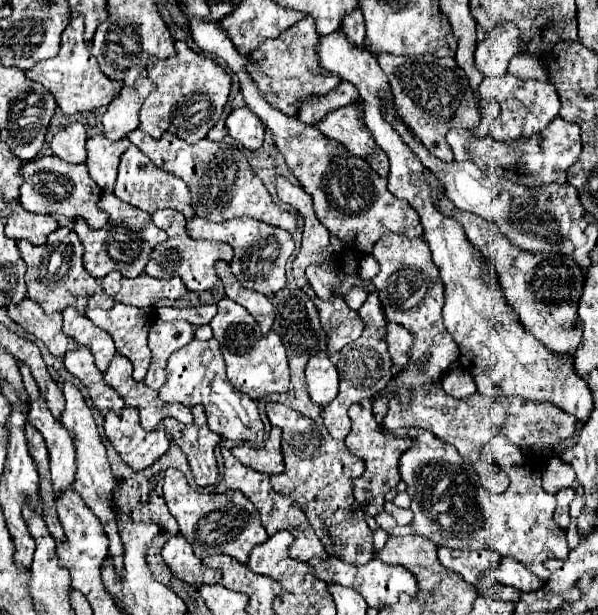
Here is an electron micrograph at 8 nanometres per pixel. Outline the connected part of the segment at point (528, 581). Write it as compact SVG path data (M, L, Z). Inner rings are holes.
M502 558L500 564L492 570L492 578L500 584L514 586L520 592L532 592L544 586L540 578L536 578L532 572L528 572L520 562L514 562L510 558Z

